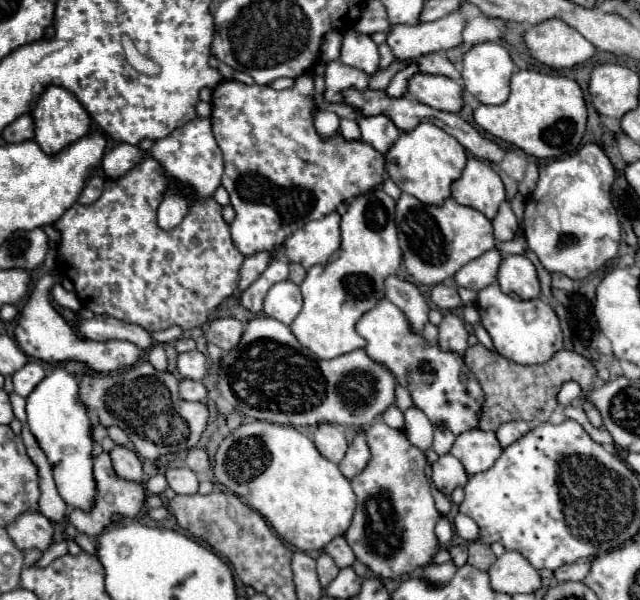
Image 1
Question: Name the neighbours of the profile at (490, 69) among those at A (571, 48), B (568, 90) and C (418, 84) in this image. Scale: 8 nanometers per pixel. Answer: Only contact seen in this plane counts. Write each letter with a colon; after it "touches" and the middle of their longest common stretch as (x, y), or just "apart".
A: apart
B: touches (508, 95)
C: touches (463, 88)

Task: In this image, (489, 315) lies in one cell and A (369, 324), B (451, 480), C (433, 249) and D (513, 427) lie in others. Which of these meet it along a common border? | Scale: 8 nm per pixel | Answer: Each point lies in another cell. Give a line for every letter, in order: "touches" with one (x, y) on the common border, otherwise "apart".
A: apart
B: apart
C: apart
D: apart

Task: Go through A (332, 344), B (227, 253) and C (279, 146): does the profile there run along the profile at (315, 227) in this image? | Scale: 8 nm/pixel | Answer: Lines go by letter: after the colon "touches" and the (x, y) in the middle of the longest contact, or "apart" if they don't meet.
A: touches (336, 249)
B: apart
C: touches (304, 224)

